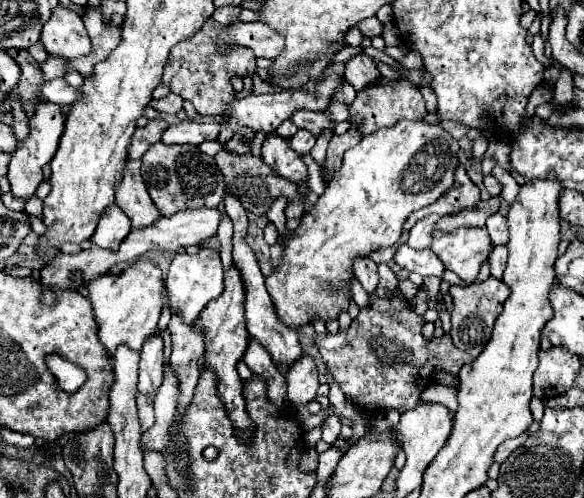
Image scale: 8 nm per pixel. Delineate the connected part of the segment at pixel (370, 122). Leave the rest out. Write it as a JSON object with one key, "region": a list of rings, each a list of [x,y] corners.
{"region":[[[379,77],[377,83],[369,83],[361,91],[357,91],[357,97],[353,101],[353,107],[349,107],[351,113],[351,123],[361,123],[363,135],[373,133],[381,127],[391,127],[399,119],[423,119],[427,115],[425,111],[425,99],[419,91],[419,87],[407,79],[387,79]]]}

